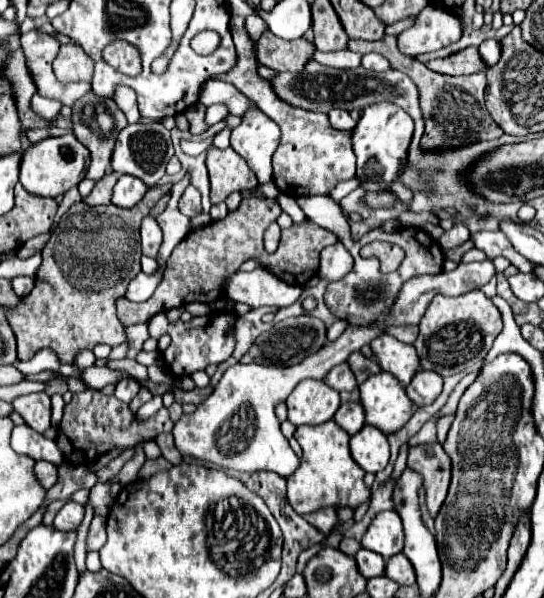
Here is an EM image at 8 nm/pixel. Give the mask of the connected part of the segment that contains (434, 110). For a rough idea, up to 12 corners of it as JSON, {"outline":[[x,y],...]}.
{"outline":[[396,35],[350,41],[416,81],[424,149],[502,135],[486,73],[450,77],[398,51]]}

